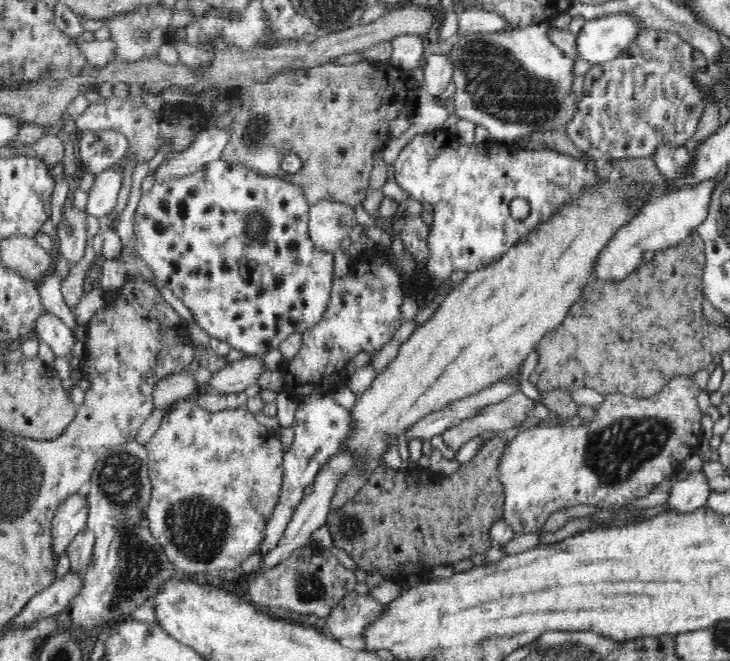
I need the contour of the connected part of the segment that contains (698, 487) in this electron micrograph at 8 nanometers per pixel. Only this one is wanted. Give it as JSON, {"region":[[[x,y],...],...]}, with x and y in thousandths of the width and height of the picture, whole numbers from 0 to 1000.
{"region":[[[960,711],[944,716],[942,723],[922,732],[915,755],[915,772],[929,775],[949,773],[967,764],[975,741],[970,732],[967,716]]]}

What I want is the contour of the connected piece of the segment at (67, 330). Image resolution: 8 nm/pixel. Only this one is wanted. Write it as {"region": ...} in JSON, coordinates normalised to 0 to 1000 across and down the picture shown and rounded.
{"region":[[[60,474],[49,484],[47,507],[60,514],[73,530],[75,540],[93,537],[105,511],[99,495],[90,492],[81,478]]]}

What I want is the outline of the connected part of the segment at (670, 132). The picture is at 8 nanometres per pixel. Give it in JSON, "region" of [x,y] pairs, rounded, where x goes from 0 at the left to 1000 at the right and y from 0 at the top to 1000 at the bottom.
{"region":[[[881,44],[844,91],[811,98],[801,112],[790,179],[775,191],[786,219],[814,244],[844,239],[895,238],[903,222],[937,221],[952,203],[964,166],[959,138],[945,123],[951,73],[930,51]]]}

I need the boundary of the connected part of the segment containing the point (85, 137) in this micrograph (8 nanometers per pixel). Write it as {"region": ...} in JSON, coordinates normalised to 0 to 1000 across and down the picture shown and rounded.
{"region":[[[153,195],[116,198],[107,215],[108,250],[126,265],[167,242],[173,230],[175,230],[173,206]]]}

